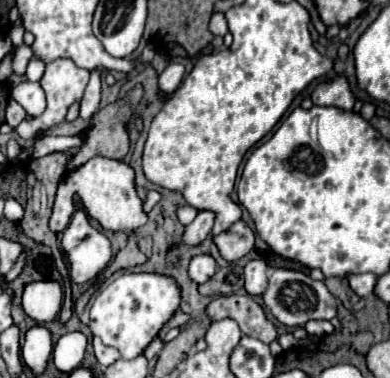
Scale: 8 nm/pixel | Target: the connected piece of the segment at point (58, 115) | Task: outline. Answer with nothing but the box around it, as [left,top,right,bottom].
[16,59,89,140]

